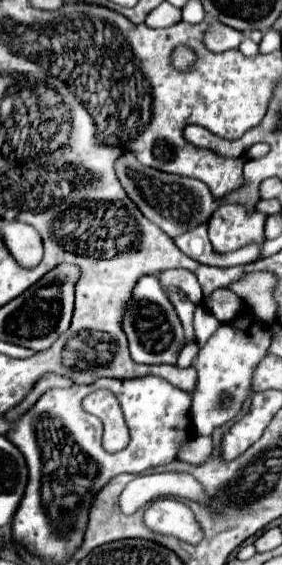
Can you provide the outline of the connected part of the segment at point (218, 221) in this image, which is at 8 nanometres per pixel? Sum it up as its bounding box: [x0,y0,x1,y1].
[208,204,264,252]

